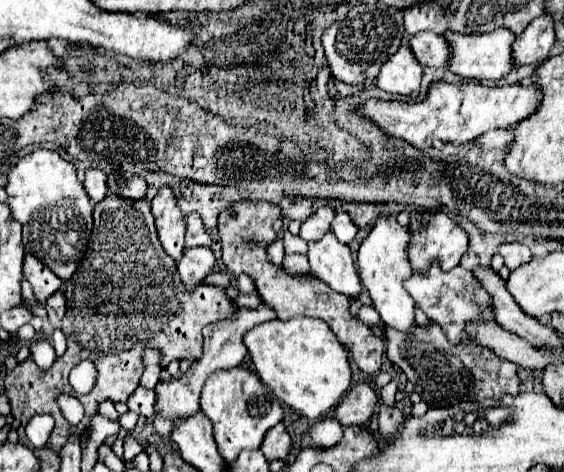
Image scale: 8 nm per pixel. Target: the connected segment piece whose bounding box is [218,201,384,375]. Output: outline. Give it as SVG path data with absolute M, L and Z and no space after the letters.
M234 201L226 211L222 211L218 219L218 233L222 237L222 260L228 271L234 275L250 273L256 281L258 295L262 301L278 313L278 319L288 321L296 315L318 317L334 331L338 341L350 351L357 367L368 375L380 371L384 342L372 333L372 329L360 319L352 317L346 309L346 295L332 291L326 283L314 279L312 275L290 277L282 268L270 263L267 257L267 247L276 239L276 231L272 229L274 221L282 217L282 207L268 201Z

